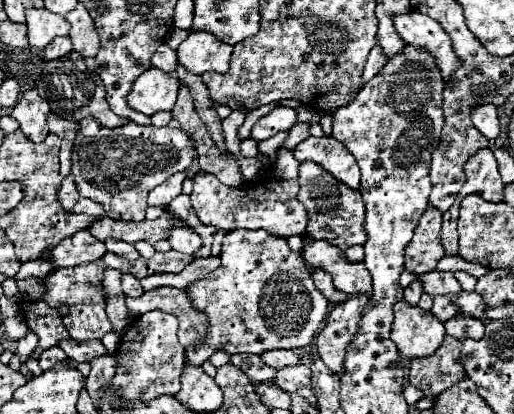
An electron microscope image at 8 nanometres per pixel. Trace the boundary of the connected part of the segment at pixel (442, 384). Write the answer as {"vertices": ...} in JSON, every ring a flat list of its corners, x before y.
{"vertices":[[445,335,443,345,435,355,427,359,411,361,409,383,419,387,425,397,437,397,441,391,447,391,451,385,465,377,461,357,461,341]]}

